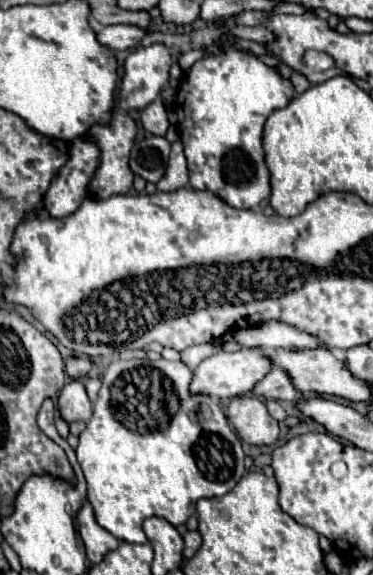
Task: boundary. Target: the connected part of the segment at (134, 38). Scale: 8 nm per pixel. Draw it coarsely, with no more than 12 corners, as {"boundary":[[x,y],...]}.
{"boundary":[[109,25],[97,33],[99,43],[117,51],[137,47],[145,29]]}

